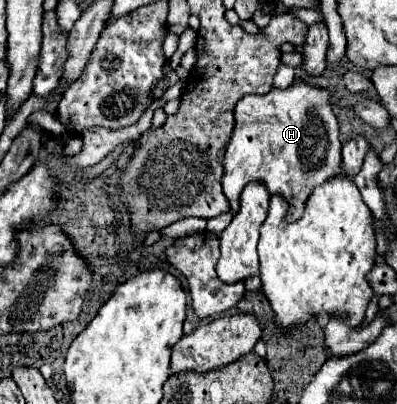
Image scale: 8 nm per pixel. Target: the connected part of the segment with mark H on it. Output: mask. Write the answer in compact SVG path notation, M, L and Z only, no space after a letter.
M294 81L286 89L274 87L266 95L246 95L236 105L236 125L234 135L228 143L226 155L224 155L224 179L222 189L230 201L232 213L238 209L238 199L250 181L262 181L268 191L280 193L288 199L290 211L288 221L296 221L304 213L304 203L312 189L330 177L338 175L342 171L342 157L340 157L340 139L338 139L338 121L332 111L332 93L328 89L322 89L318 85L310 85L308 81Z

